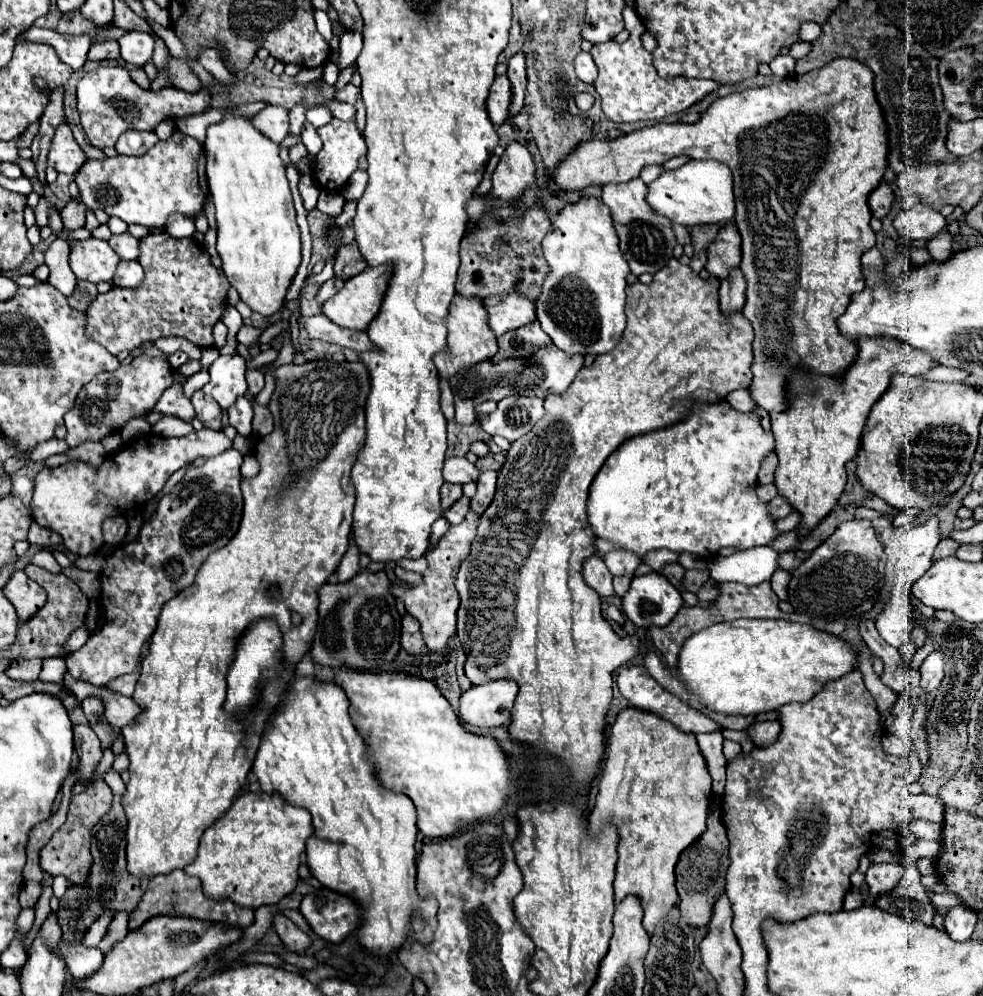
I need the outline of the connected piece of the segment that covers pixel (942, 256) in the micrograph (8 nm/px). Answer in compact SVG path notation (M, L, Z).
M940 231L940 233L928 243L928 251L932 253L934 261L938 261L938 263L950 259L950 255L952 255L952 235L950 235L948 231Z

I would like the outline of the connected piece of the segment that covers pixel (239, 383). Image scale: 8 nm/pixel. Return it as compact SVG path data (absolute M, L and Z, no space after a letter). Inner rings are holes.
M234 353L234 355L220 355L210 365L210 381L202 387L202 391L210 397L214 397L222 409L230 409L232 403L236 403L238 397L246 395L246 361Z

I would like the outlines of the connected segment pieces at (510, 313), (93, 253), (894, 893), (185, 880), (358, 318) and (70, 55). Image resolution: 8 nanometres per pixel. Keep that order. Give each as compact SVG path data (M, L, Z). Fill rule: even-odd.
M492 295L492 299L484 299L484 305L490 329L496 335L518 329L536 319L534 303L526 295Z
M88 237L84 241L70 243L70 269L78 279L92 283L112 281L118 263L120 257L102 239Z
M906 863L898 887L880 895L874 901L874 905L888 913L900 915L910 921L920 921L924 925L932 925L934 919L934 907L930 903L926 889L920 883L920 869L916 867L916 863Z
M182 869L170 871L166 875L154 875L148 881L148 885L144 889L144 895L140 899L140 907L136 907L136 911L132 911L132 915L130 915L128 929L138 929L144 921L148 921L150 917L156 917L156 915L184 915L184 917L192 917L192 919L200 919L200 921L224 923L226 927L238 927L238 929L246 929L254 921L254 911L252 909L238 907L228 899L226 901L206 899L206 895L202 893L200 879L198 877L188 877Z
M378 265L378 267L366 267L362 273L350 277L346 281L346 285L324 303L324 315L334 321L336 325L344 327L344 329L354 329L354 331L364 331L370 321L378 315L380 307L382 307L382 299L386 295L388 283L390 283L390 275L392 275L392 265Z
M30 27L22 31L16 39L24 41L34 41L34 43L46 43L58 51L58 57L70 65L72 69L82 69L86 63L87 54L92 45L92 39L86 35L58 35L52 29L40 29L40 27Z

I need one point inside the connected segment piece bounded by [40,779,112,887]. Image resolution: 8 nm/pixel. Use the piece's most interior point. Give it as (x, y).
(68, 853)

